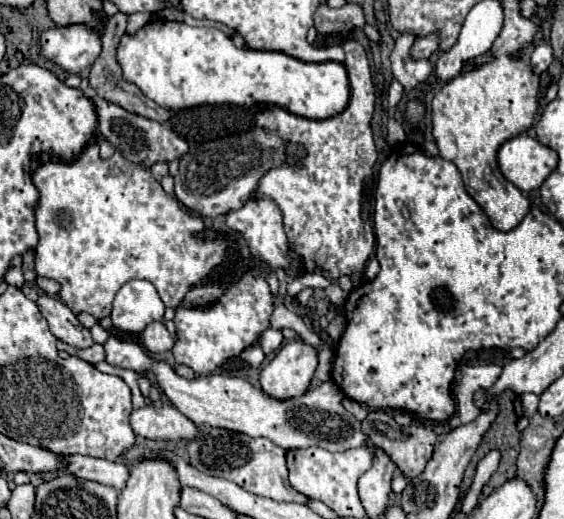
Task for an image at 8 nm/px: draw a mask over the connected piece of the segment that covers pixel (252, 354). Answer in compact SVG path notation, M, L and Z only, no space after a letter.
M248 346L246 350L242 350L240 358L242 358L244 362L248 362L250 366L258 368L258 366L262 364L262 360L264 360L264 352L262 352L262 348L260 348L260 346L252 346L252 348Z

